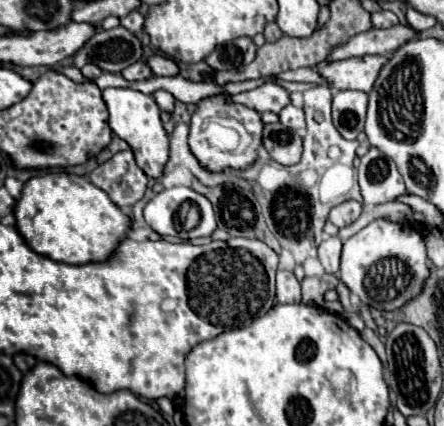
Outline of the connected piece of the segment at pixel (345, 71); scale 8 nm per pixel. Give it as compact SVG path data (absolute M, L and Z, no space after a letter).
M363 55L351 57L335 63L319 63L319 73L337 89L357 89L369 93L381 67L389 61L389 57L381 55Z

